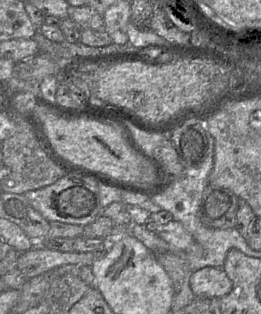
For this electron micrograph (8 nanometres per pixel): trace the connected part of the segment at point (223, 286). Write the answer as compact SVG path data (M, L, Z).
M204 267L192 272L190 288L196 298L220 298L232 290L232 282L220 267Z

